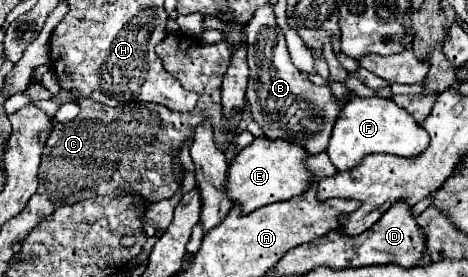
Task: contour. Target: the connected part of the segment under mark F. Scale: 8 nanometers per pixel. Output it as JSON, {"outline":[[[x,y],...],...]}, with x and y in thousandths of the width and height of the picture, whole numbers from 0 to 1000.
{"outline":[[[750,347],[741,383],[724,404],[724,426],[712,455],[707,505],[699,527],[703,570],[720,614],[750,614],[763,599],[784,556],[840,556],[857,570],[887,570],[917,527],[917,484],[904,469],[882,412],[870,412],[857,383],[848,383],[831,354],[771,354]]]}

